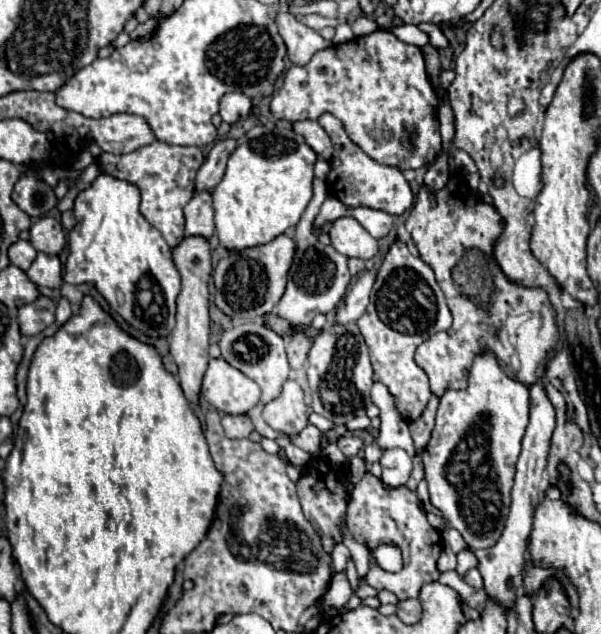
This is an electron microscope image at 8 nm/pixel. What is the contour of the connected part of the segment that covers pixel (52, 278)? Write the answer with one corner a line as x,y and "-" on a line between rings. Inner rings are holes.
39,252
37,258
33,260
31,268
25,272
27,278
41,286
41,288
51,288
51,290
59,290
63,280
61,280
61,274
63,274
63,268
61,268
61,262
57,256
49,256
49,254
43,254

